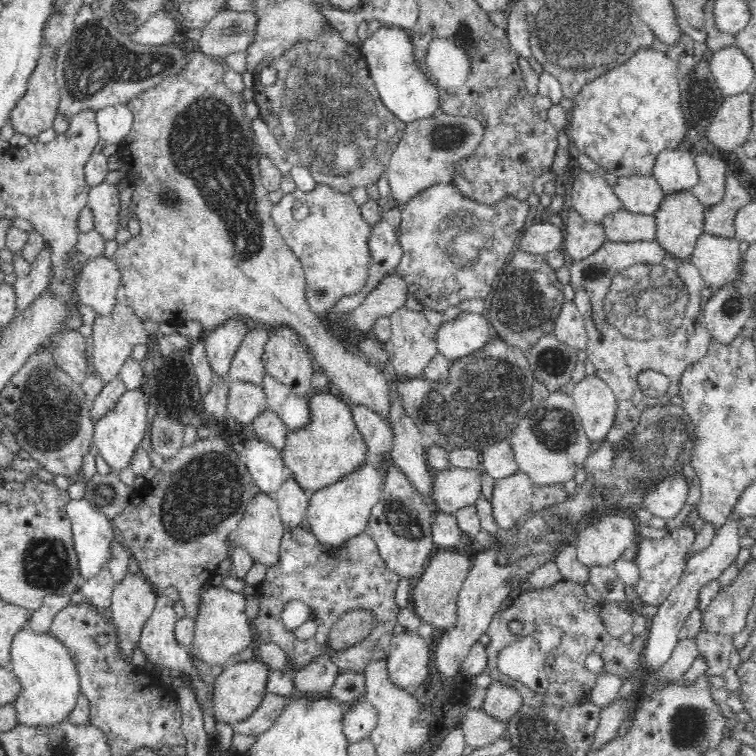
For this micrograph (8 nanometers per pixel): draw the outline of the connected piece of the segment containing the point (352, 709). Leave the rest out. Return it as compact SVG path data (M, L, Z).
M356 700L346 705L343 711L343 733L350 743L362 740L369 736L377 720L377 710L370 701Z

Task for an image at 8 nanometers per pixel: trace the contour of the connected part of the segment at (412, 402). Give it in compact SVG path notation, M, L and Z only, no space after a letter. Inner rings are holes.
M493 333L486 346L452 359L447 377L442 380L430 381L422 376L401 378L397 389L406 413L422 434L428 434L440 448L451 451L466 447L480 452L478 444L508 440L517 420L532 408L534 379L526 351Z

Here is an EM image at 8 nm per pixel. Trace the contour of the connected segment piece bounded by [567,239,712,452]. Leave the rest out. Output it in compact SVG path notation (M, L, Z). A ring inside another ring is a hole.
M655 239L620 242L605 240L590 256L579 261L568 261L567 265L570 284L575 292L573 301L584 315L588 331L584 350L596 369L595 374L610 385L618 402L614 422L605 438L608 444L612 444L613 452L616 452L618 446L634 433L634 426L637 426L642 410L668 403L672 396L676 396L679 391L679 374L688 363L704 355L711 344L712 337L700 318L700 294L705 284L690 259L670 254ZM647 369L660 371L670 378L671 384L663 398L650 398L642 393L638 385L638 374Z

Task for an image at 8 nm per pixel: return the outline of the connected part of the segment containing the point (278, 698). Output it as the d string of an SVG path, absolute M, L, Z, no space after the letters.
M266 693L258 708L248 718L229 724L234 733L257 735L274 724L290 697L278 693Z

